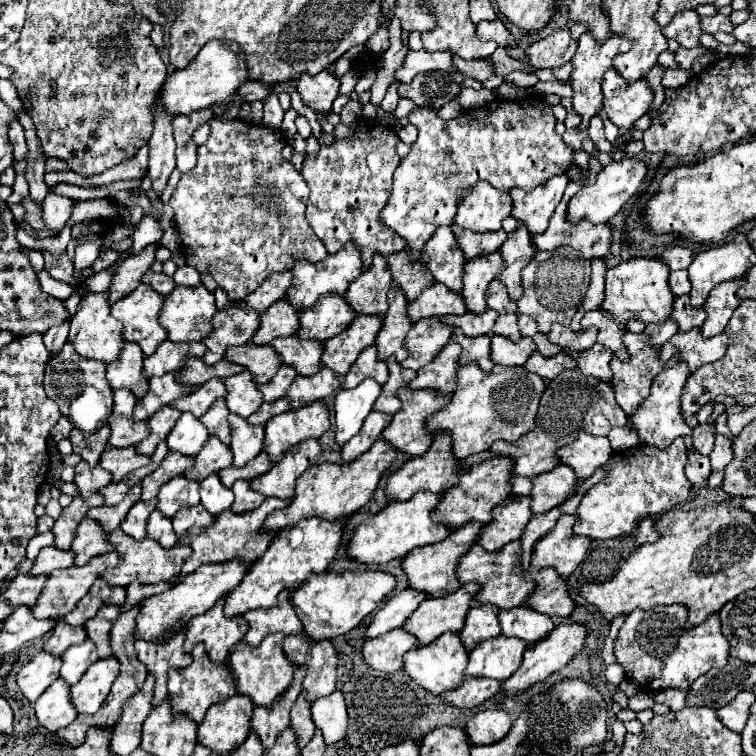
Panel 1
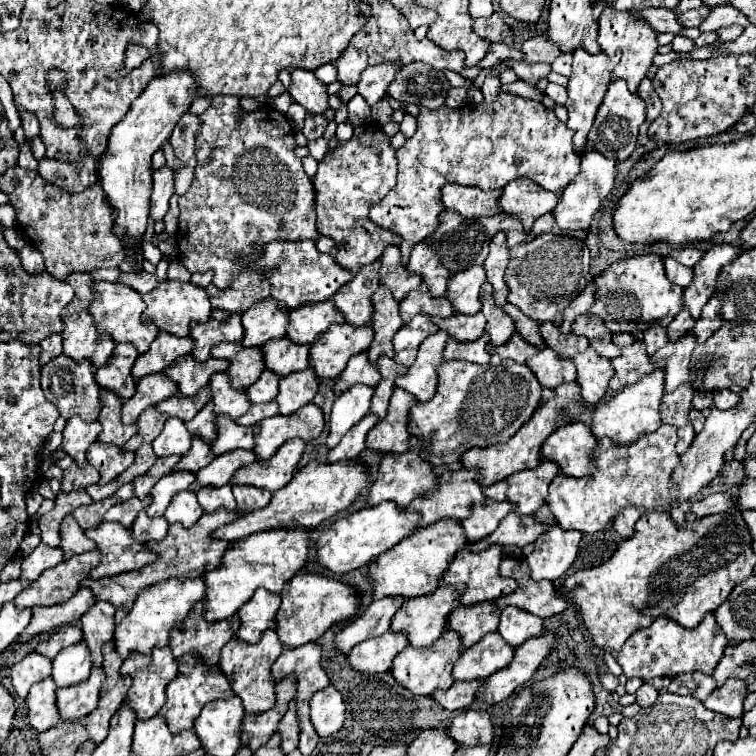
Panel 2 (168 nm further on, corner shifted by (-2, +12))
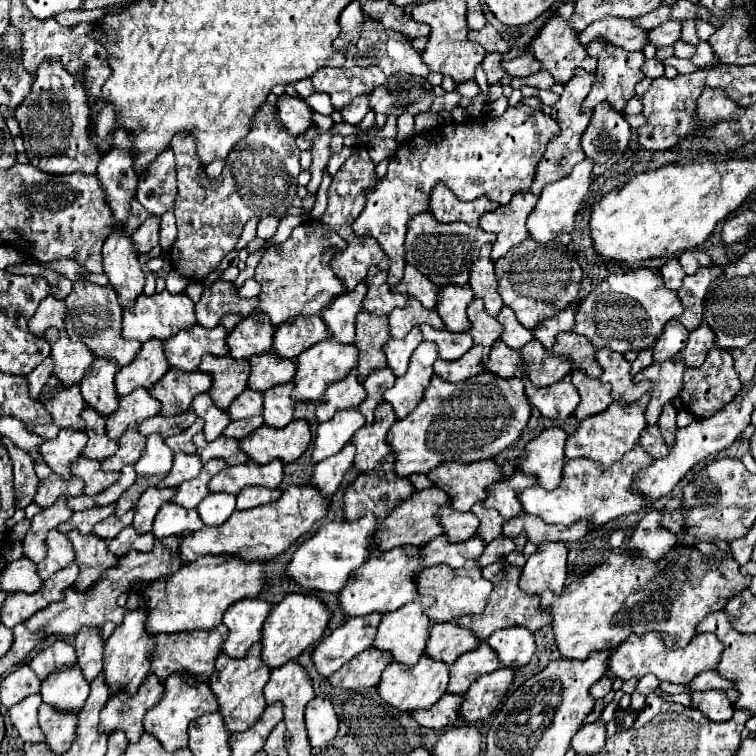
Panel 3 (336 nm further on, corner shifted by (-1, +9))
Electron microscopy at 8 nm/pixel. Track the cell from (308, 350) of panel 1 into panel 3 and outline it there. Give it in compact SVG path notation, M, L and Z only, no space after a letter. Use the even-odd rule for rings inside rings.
M262 353L250 357L250 377L248 389L266 391L274 385L288 383L294 377L294 361L278 359L274 353Z

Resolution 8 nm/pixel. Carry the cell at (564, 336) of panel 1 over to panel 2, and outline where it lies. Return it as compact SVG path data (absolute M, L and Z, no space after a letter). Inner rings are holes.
M551 322L541 324L541 336L549 348L553 348L559 356L565 356L565 358L573 358L575 354L585 352L589 346L587 338L575 336L573 332L565 334L565 332L561 332L559 326L555 326Z

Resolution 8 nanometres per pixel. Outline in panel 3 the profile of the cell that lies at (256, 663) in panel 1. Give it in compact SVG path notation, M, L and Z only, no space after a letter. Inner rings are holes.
M254 643L254 647L250 647L250 651L246 653L244 659L230 659L224 653L220 653L216 657L216 667L208 679L208 685L218 699L220 715L230 733L246 731L260 719L262 711L266 709L262 689L268 683L268 677L270 677L270 669L260 659L260 643Z

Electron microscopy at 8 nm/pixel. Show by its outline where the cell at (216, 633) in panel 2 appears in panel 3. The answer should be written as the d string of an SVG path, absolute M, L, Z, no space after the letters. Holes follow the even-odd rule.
M218 625L210 631L190 631L190 633L162 633L154 637L154 651L148 657L150 659L150 673L156 675L162 683L172 673L190 673L198 681L208 681L208 677L214 673L214 659L220 653L222 643L226 641L226 627Z

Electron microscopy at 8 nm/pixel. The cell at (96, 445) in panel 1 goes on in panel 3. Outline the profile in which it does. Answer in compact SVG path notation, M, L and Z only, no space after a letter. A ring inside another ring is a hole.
M60 429L56 439L44 441L40 445L40 455L44 463L62 479L70 479L70 463L80 457L82 447L86 447L86 435L82 431Z

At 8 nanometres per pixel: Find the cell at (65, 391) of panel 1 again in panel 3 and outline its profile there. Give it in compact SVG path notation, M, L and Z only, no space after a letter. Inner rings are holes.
M54 377L48 379L46 387L42 389L40 403L46 407L46 411L52 415L52 423L60 429L76 429L82 431L82 409L86 407L82 403L82 395L76 387L62 387Z

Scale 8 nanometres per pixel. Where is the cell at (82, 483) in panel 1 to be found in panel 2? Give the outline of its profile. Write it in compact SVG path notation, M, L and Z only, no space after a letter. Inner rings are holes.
M75 462L63 472L63 492L73 492L73 490L83 490L91 484L99 482L99 472L93 466L79 468Z

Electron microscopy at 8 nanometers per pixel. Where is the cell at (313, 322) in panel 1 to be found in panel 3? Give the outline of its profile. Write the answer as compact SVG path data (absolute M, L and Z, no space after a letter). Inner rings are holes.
M318 315L298 317L276 327L272 349L282 359L296 359L302 351L324 339L330 339L330 335L326 335L326 327L322 327Z

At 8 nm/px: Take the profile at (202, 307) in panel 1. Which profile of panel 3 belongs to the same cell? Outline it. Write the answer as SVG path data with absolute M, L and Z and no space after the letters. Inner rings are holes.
M168 291L156 293L152 297L140 295L138 297L138 305L134 305L130 311L124 311L124 319L122 319L122 337L124 339L136 339L140 343L148 341L148 339L160 339L166 341L170 337L174 337L178 331L182 329L190 329L192 325L196 325L194 319L194 303L188 295L180 293L180 295L172 295Z

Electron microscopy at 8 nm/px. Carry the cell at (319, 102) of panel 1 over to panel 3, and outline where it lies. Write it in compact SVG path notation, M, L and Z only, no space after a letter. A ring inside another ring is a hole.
M290 95L278 97L276 117L278 117L278 123L294 137L302 135L312 125L310 121L312 111L300 97L290 97Z

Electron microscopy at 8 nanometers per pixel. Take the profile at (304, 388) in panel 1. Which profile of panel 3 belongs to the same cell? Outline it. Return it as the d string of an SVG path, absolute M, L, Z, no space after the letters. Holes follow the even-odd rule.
M290 383L264 391L262 417L268 427L282 429L292 421L294 403L290 403Z

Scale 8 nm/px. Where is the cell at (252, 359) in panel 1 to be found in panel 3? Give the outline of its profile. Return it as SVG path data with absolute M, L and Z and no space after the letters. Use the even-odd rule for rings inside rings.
M204 355L198 371L212 375L212 387L208 393L216 407L226 409L246 389L250 363L244 359L230 359L230 355Z

